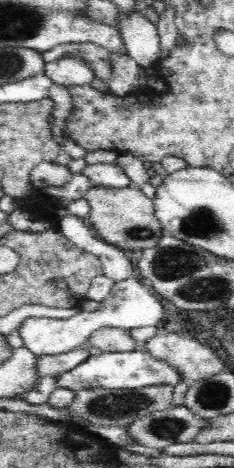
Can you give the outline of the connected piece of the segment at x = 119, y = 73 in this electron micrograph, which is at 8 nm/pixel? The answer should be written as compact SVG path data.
M111 53L111 61L114 72L114 78L108 85L107 92L110 93L110 95L118 97L127 97L129 94L132 94L136 90L135 84L139 83L140 79L146 77L147 82L148 76L146 74L141 74L143 67L140 66L130 55L120 55L120 53Z

